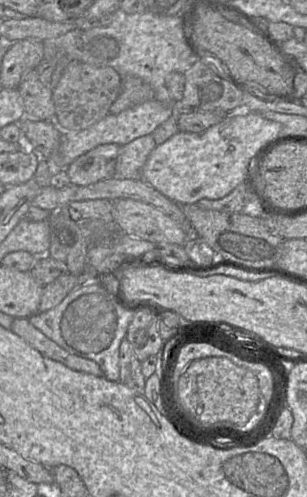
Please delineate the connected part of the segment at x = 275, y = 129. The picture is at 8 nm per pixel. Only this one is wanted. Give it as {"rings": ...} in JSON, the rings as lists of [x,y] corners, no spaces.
{"rings":[[[233,112],[201,133],[178,132],[150,153],[142,170],[142,179],[179,205],[195,204],[203,198],[220,199],[245,182],[248,162],[266,142],[283,133],[283,126],[260,113]]]}

